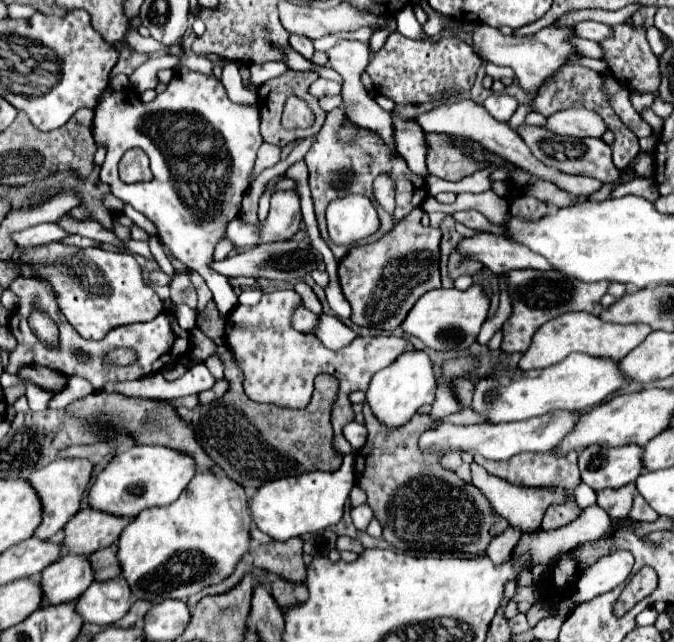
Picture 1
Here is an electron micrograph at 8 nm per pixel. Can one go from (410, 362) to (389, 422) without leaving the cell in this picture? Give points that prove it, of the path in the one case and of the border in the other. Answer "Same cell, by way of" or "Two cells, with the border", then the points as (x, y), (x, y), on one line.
Same cell, by way of (397, 393), (390, 414)

